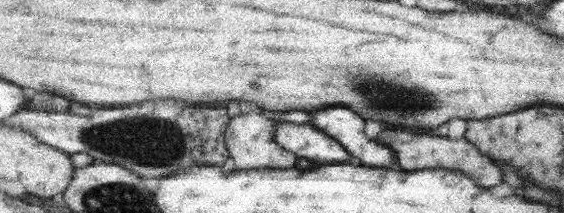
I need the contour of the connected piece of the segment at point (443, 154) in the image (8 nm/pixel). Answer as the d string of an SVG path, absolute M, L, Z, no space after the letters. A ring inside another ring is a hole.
M381 131L375 138L380 143L391 147L396 151L396 167L407 170L447 169L464 172L481 187L495 187L503 183L503 173L497 165L493 165L493 159L486 156L476 145L473 145L466 137L461 139L449 139L445 136L429 135L428 133L413 134L405 131Z

